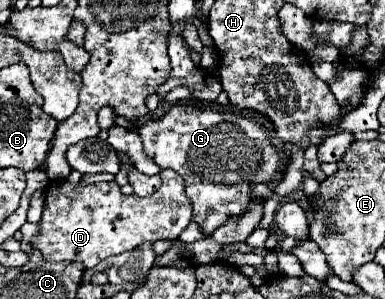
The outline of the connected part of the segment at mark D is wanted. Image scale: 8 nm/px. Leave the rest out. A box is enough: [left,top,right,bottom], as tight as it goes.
[30,170,192,268]

